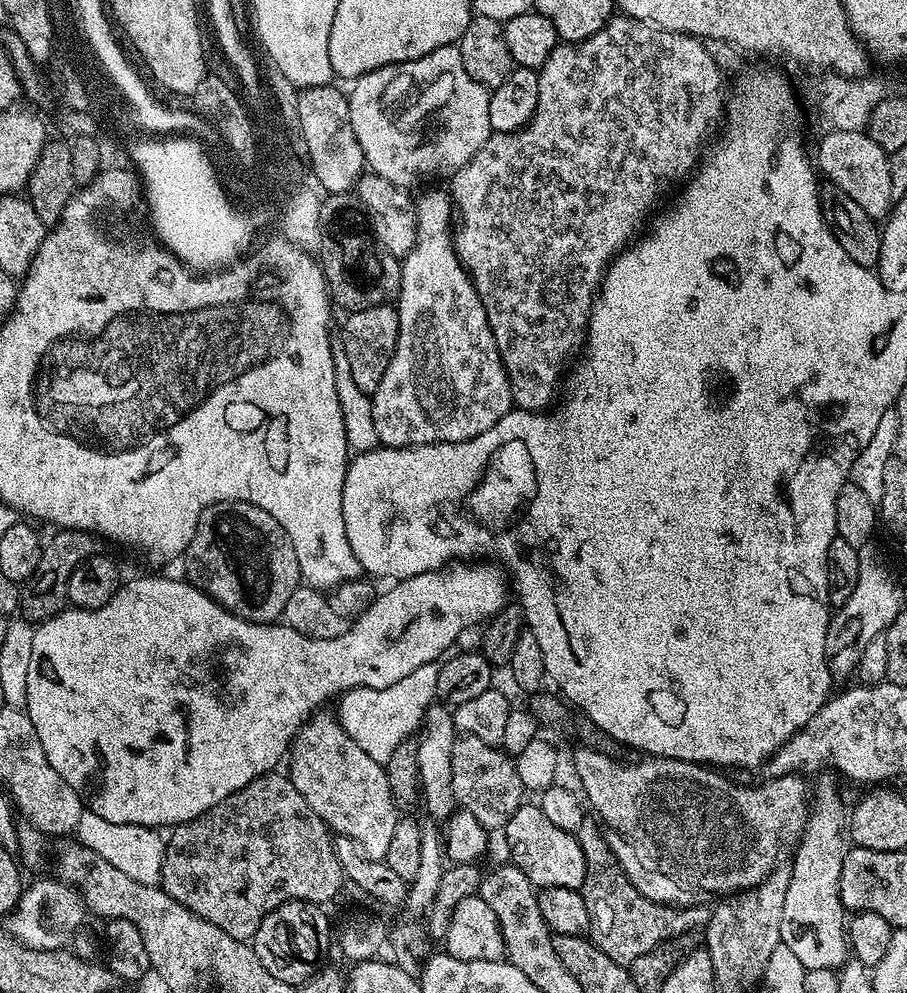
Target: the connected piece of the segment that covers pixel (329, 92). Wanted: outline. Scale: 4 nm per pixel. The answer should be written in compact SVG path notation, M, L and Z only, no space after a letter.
M335 83L299 89L297 98L299 121L304 122L308 138L309 166L313 170L315 183L325 188L328 194L348 194L355 189L356 181L364 175L366 165L362 146L350 126L350 106L345 89L336 88Z

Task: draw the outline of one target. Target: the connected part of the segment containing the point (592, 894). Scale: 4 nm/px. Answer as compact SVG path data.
M585 815L582 826L578 826L574 835L586 858L586 874L579 890L586 902L586 914L590 914L587 935L598 946L598 950L602 950L602 954L614 958L614 962L630 966L634 958L654 950L654 946L662 942L673 940L687 932L699 933L707 929L712 917L711 907L659 904L638 894L630 878L620 869L620 861L608 845L605 829L595 815Z

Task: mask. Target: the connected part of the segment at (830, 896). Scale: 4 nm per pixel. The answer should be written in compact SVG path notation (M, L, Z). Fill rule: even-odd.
M826 776L813 789L807 824L790 863L786 899L779 927L781 944L789 947L805 971L836 970L850 956L847 940L847 915L840 896L841 868L846 851L846 808L833 780Z

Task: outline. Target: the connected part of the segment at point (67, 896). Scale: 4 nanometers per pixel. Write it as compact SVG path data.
M59 879L36 880L32 885L25 887L20 893L20 903L8 913L6 917L6 931L16 940L24 943L24 947L33 948L34 950L54 950L55 952L67 949L69 945L77 939L76 931L84 924L86 909L84 900L80 897L79 892L70 885L61 882Z

